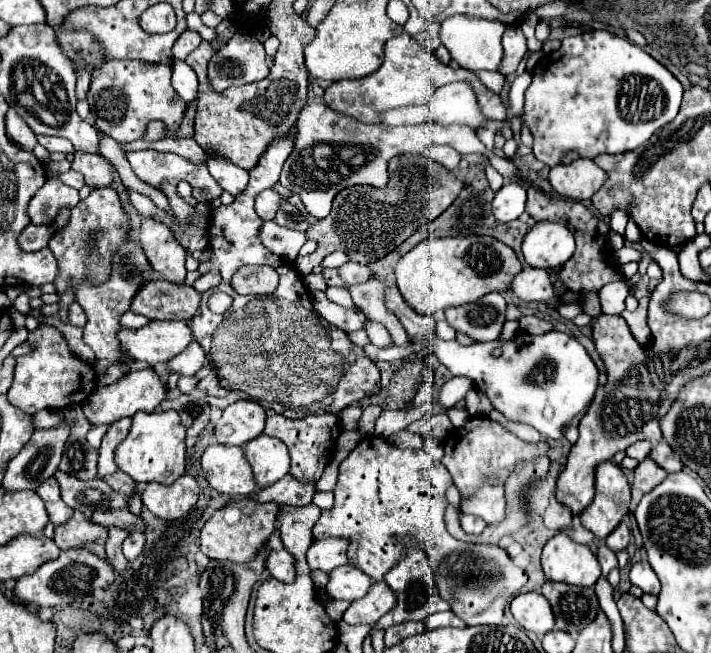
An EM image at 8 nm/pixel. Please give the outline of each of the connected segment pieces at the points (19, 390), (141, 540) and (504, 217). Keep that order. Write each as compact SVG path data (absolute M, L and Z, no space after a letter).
M40 324L40 328L28 336L28 342L36 348L32 354L18 358L14 382L8 390L10 404L28 414L36 414L40 410L60 410L68 404L78 404L92 393L96 380L93 366L70 352L66 340L54 326Z
M130 532L128 538L122 542L122 552L124 552L126 560L138 558L138 554L140 554L142 548L144 548L144 544L146 544L146 538L144 538L142 532Z
M510 182L496 192L496 198L492 202L492 214L500 222L510 222L524 212L524 204L526 204L526 188L522 184Z

